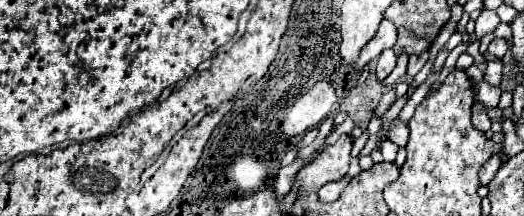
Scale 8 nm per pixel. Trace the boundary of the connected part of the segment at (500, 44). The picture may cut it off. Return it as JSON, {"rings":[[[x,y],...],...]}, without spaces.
{"rings":[[[494,38],[492,44],[488,46],[488,52],[496,58],[502,58],[506,54],[506,50],[508,50],[508,42],[504,38]]]}

